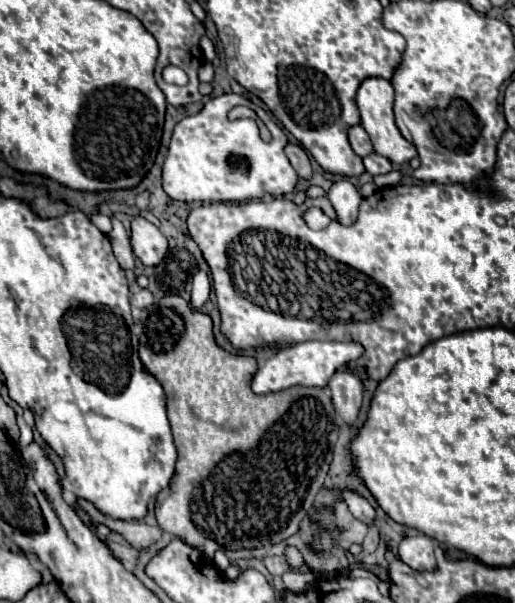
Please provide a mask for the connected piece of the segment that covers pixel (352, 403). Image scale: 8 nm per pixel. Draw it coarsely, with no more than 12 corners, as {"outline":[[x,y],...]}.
{"outline":[[348,371],[328,381],[332,403],[346,423],[356,423],[362,381]]}

